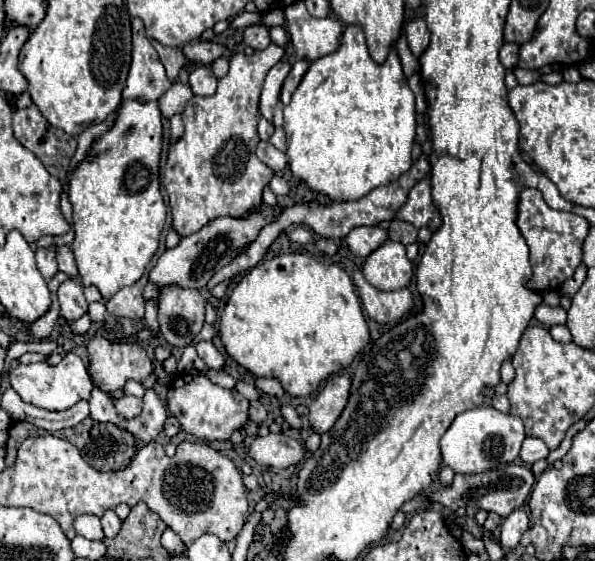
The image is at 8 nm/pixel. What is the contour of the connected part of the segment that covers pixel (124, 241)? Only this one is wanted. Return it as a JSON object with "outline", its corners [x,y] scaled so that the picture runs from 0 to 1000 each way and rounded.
{"outline":[[[222,34],[222,116],[205,162],[205,191],[198,198],[198,212],[192,226],[175,237],[158,258],[155,273],[161,283],[138,287],[121,312],[118,323],[118,362],[124,373],[124,412],[128,422],[121,430],[121,447],[131,469],[131,487],[141,512],[161,512],[175,537],[182,537],[202,512],[225,508],[245,483],[252,462],[266,444],[266,426],[279,398],[279,364],[269,344],[266,323],[266,291],[272,269],[272,205],[266,198],[266,173],[289,152],[276,130],[276,119],[266,105],[266,94],[252,80],[239,34]]]}

